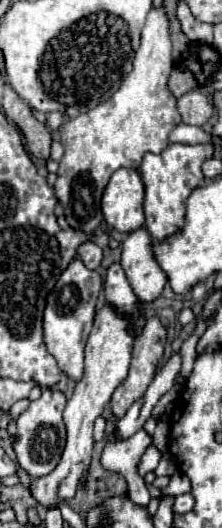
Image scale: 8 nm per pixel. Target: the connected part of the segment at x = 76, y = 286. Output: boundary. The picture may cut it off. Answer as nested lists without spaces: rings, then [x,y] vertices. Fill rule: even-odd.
[[[74,259],[62,273],[62,277],[56,281],[54,289],[46,299],[44,343],[48,351],[56,357],[60,369],[72,381],[80,381],[84,373],[84,347],[94,323],[96,301],[100,291],[102,291],[102,277],[96,271],[86,269],[86,265],[80,259]]]

